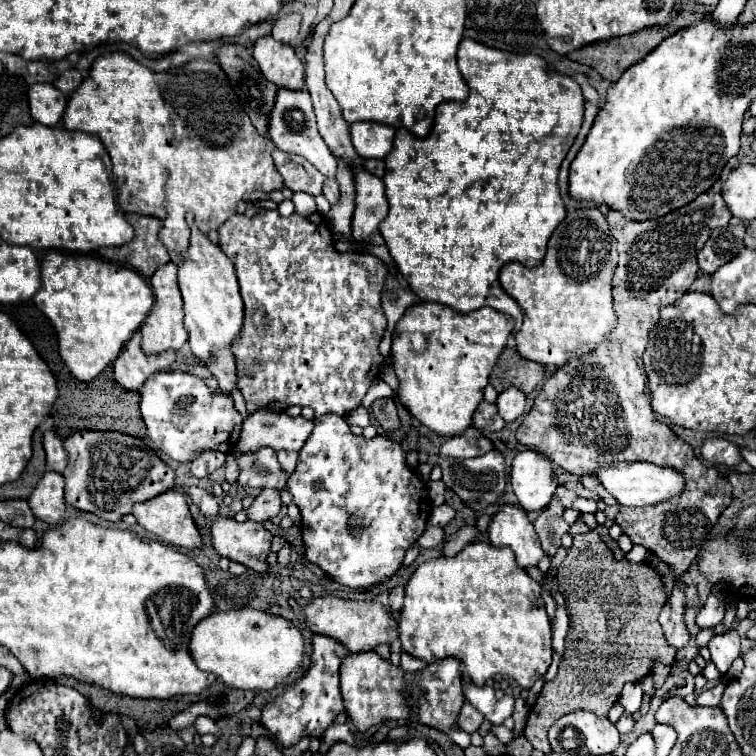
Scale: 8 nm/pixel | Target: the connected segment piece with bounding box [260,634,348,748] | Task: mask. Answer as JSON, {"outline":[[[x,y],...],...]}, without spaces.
{"outline":[[[314,636],[312,642],[312,664],[310,670],[302,680],[298,680],[292,688],[288,688],[282,696],[272,700],[262,710],[262,726],[274,736],[284,748],[292,748],[302,736],[322,736],[324,731],[336,714],[344,710],[342,706],[342,694],[340,694],[340,662],[348,652],[344,652],[344,646],[332,642],[328,636]]]}

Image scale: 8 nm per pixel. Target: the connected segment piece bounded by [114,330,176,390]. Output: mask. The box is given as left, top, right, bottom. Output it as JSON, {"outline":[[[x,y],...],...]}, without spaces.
{"outline":[[[136,330],[134,336],[118,354],[118,358],[114,360],[114,378],[126,390],[140,390],[152,374],[172,366],[174,360],[176,360],[174,350],[166,350],[164,354],[154,356],[144,354],[140,348],[140,332]]]}

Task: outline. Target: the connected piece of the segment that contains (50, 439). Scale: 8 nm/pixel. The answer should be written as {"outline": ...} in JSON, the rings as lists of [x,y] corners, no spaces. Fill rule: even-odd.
{"outline":[[[54,432],[44,434],[44,450],[46,450],[46,466],[54,472],[64,472],[68,466],[68,454],[64,450],[62,440]]]}

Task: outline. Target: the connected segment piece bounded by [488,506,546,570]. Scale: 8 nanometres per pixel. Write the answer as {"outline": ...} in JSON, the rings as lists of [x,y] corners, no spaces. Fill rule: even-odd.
{"outline":[[[502,506],[494,514],[488,526],[488,538],[496,548],[512,548],[518,566],[524,570],[536,566],[546,556],[526,512],[516,506]]]}

